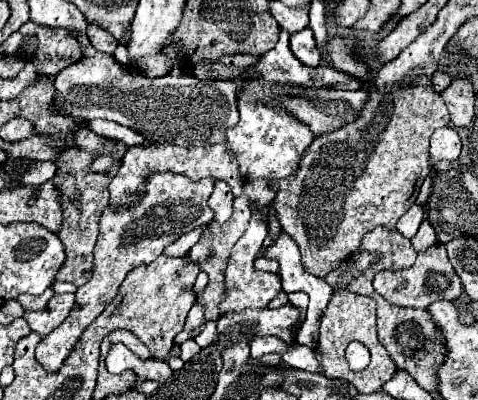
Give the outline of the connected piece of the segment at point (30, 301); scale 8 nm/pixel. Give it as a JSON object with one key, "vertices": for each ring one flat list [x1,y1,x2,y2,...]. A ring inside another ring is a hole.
{"vertices":[[46,288,46,292,40,294,40,296,20,294,16,300,20,302,20,306,22,306,24,310,42,310,42,308,48,304,48,300,50,300,52,296,54,296,54,290,52,290,52,288]]}

